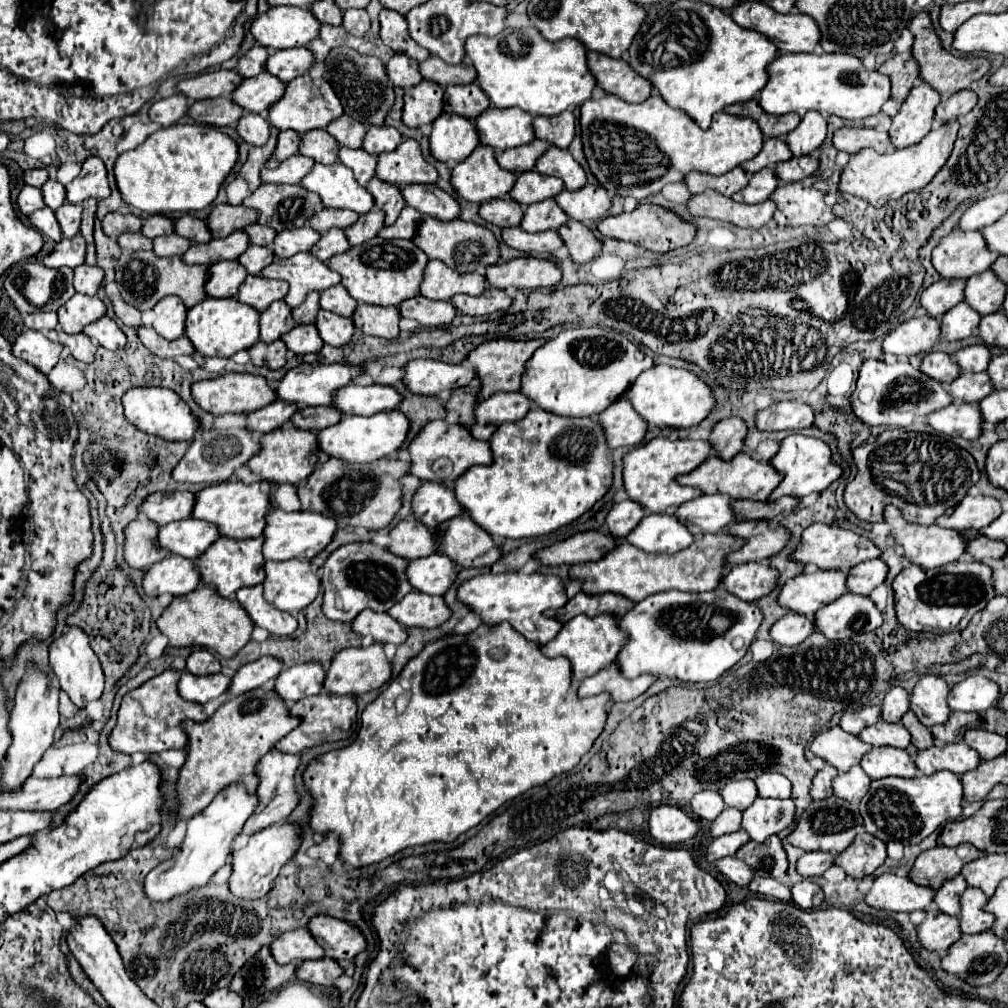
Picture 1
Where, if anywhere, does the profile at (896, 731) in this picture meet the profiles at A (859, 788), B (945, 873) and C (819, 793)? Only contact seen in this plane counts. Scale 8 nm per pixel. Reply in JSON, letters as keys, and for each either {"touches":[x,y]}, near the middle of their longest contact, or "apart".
{"A":"apart","B":"apart","C":"apart"}

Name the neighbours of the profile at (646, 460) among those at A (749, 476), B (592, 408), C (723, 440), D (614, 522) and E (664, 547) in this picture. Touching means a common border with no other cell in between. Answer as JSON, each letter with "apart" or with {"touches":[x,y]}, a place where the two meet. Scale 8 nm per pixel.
{"A":{"touches":[690,472]},"B":"apart","C":{"touches":[710,445]},"D":{"touches":[637,503]},"E":{"touches":[660,513]}}

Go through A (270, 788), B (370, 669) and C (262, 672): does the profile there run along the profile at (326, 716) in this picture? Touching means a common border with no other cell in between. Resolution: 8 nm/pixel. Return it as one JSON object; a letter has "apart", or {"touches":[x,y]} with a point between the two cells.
{"A":{"touches":[286,753]},"B":{"touches":[338,694]},"C":"apart"}

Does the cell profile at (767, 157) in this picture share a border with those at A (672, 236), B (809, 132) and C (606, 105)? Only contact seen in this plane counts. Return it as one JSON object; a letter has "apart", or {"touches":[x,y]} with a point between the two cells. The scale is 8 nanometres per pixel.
{"A":"apart","B":{"touches":[789,147]},"C":{"touches":[754,156]}}

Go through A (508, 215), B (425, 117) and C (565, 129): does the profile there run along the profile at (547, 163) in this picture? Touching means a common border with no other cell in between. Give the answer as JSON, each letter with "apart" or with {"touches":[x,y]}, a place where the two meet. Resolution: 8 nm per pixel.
{"A":"apart","B":"apart","C":{"touches":[559,147]}}

